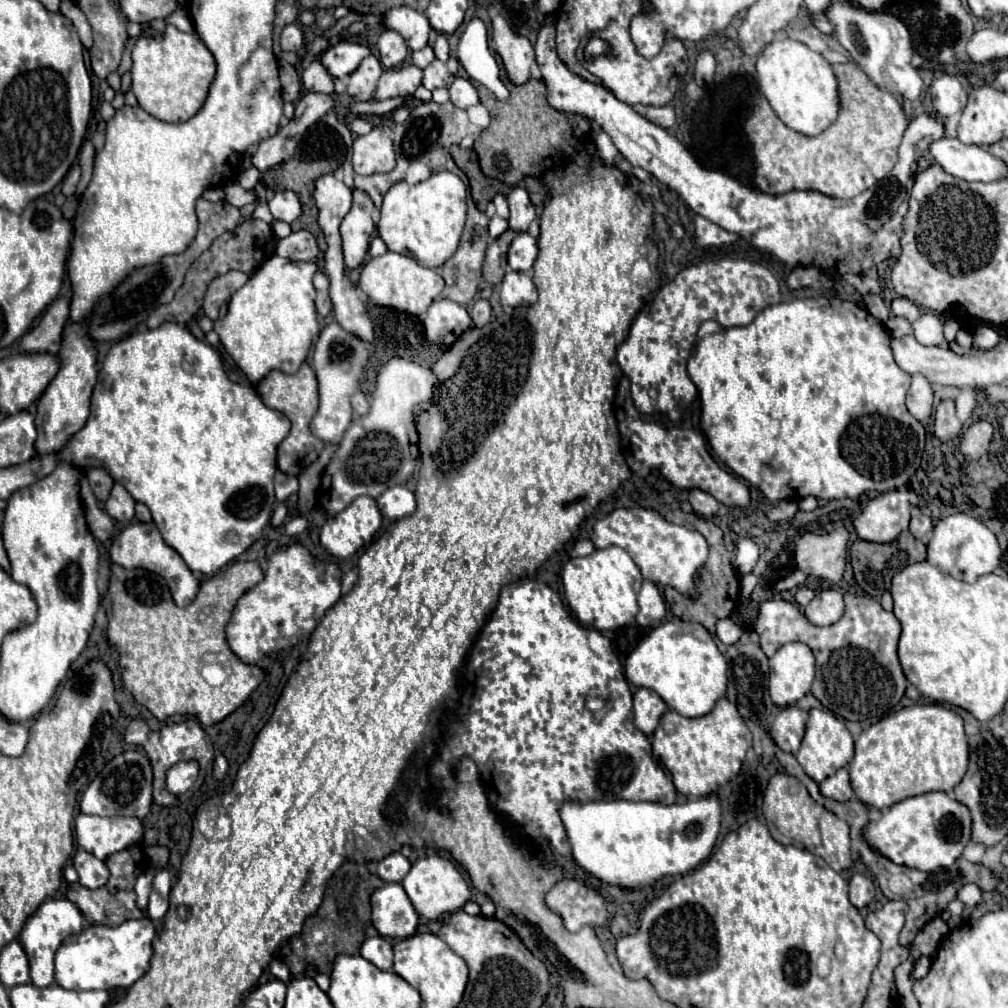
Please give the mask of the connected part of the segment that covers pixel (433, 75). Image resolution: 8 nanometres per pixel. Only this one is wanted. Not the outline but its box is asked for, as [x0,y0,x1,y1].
[422,59,452,91]

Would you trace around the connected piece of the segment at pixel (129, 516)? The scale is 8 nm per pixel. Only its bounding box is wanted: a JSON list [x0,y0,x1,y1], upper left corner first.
[106,483,136,525]

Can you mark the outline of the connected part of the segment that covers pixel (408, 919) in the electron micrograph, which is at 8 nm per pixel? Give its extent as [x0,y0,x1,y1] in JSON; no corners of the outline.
[372,883,418,939]

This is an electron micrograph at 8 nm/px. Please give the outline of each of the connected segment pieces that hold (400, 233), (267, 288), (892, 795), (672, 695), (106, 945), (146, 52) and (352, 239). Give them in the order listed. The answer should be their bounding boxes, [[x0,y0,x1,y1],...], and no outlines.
[[378,171,466,269],[214,255,320,383],[850,703,968,809],[624,619,726,717],[54,917,154,989],[132,25,216,121],[340,189,374,269]]

